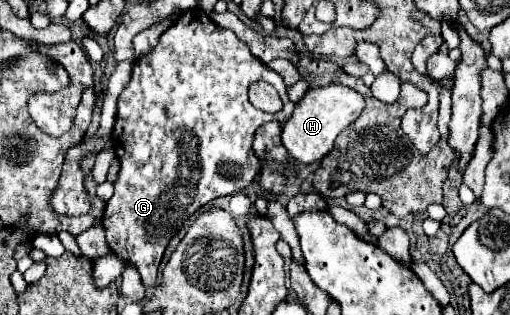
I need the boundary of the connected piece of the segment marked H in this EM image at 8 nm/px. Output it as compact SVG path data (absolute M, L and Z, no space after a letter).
M328 85L328 87L312 87L306 95L296 103L292 117L282 125L282 145L288 149L288 155L300 163L316 163L320 161L334 145L334 139L352 125L364 109L364 97L344 85Z

